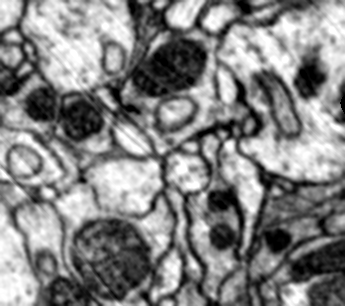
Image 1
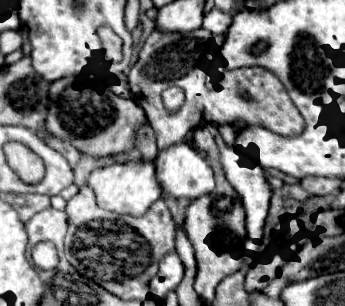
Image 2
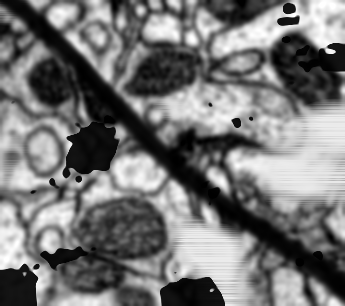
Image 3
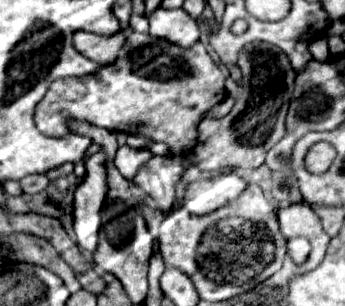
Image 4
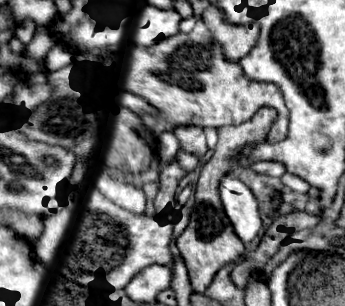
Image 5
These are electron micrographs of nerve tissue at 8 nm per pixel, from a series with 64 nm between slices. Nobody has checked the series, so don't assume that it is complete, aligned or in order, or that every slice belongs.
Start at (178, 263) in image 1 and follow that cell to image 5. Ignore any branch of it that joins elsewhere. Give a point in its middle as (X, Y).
(153, 280)

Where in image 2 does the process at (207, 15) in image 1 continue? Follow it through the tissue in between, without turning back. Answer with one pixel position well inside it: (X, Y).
(218, 23)

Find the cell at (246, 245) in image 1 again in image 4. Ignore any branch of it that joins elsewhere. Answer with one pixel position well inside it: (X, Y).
(87, 206)

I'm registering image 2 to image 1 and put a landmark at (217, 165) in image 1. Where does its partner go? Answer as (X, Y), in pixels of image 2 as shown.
(216, 165)

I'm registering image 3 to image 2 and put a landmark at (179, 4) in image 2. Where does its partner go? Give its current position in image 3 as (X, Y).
(164, 11)

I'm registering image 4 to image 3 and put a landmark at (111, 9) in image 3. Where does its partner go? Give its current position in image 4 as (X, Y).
(225, 6)

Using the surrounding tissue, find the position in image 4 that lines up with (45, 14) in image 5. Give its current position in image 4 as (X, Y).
(325, 7)

